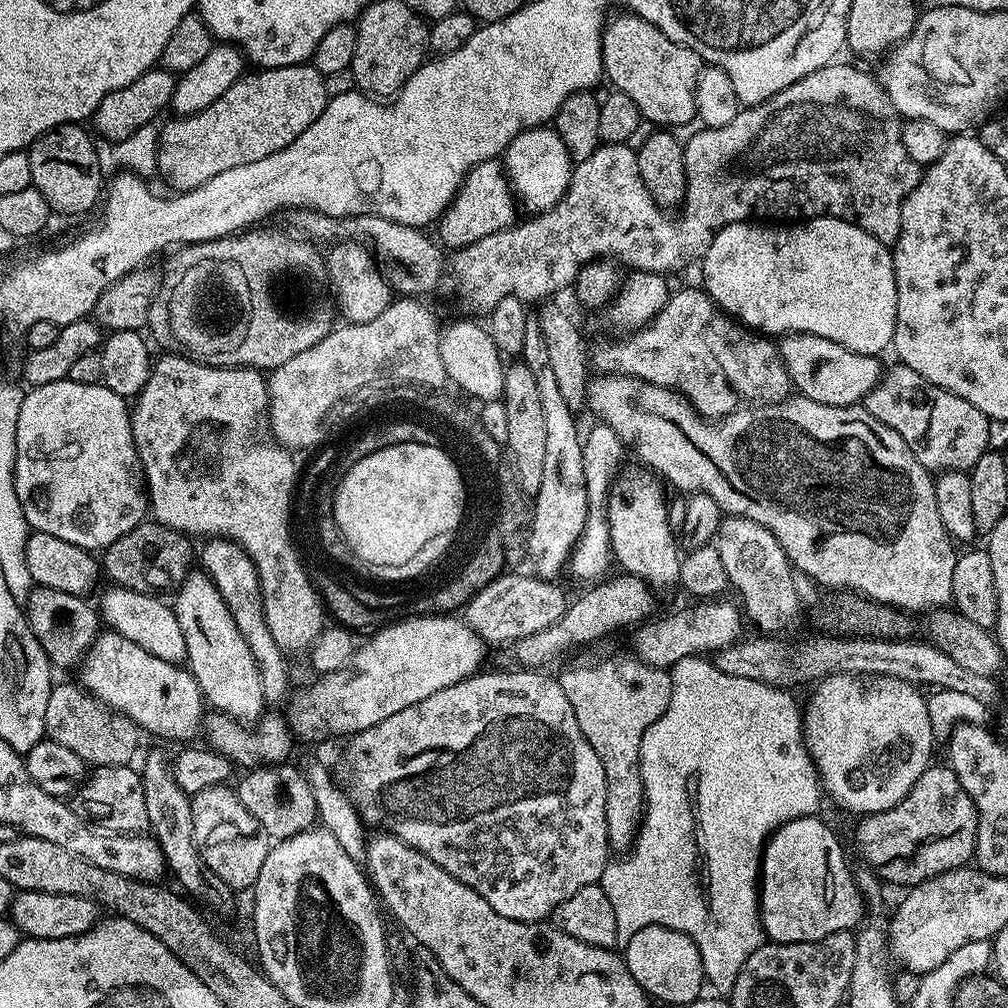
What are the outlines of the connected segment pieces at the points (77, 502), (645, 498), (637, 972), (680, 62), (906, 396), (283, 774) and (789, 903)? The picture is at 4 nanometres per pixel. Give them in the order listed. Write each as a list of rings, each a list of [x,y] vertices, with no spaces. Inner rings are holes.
[[[59,380],[50,382],[46,386],[38,386],[28,390],[24,400],[19,401],[20,409],[18,418],[14,421],[16,433],[16,493],[18,502],[22,506],[22,514],[26,514],[29,529],[46,534],[54,534],[54,538],[62,538],[62,542],[70,542],[79,548],[85,548],[93,554],[99,553],[117,542],[124,534],[140,525],[146,520],[149,511],[148,494],[144,469],[140,466],[140,455],[136,452],[136,443],[132,433],[132,417],[130,415],[130,404],[127,399],[114,390],[110,390],[102,382],[98,384],[83,384],[73,380]]]
[[[644,472],[621,475],[615,481],[614,490],[608,493],[606,511],[612,555],[615,563],[620,563],[625,573],[644,580],[652,590],[677,587],[680,584],[682,559],[678,536],[670,530],[666,495],[659,484],[661,481],[655,475]]]
[[[657,924],[646,926],[642,930],[638,930],[638,934],[634,934],[634,938],[630,938],[628,944],[623,945],[622,955],[630,975],[653,1001],[659,1002],[661,1000],[664,1004],[682,1006],[691,1000],[700,999],[705,991],[706,977],[702,966],[702,954],[698,954],[698,946],[694,946],[692,939],[678,930],[670,930],[666,926],[658,926]]]
[[[616,14],[604,25],[602,62],[604,76],[617,92],[638,106],[641,117],[652,126],[689,124],[697,119],[695,90],[702,71],[700,55],[662,34],[658,26],[640,16]]]
[[[899,362],[893,364],[893,368],[889,372],[887,369],[881,375],[880,382],[862,401],[863,408],[870,414],[874,414],[874,418],[878,418],[878,422],[886,422],[886,426],[890,426],[890,430],[896,431],[902,437],[902,442],[906,442],[906,446],[910,446],[914,458],[918,458],[920,465],[929,472],[933,474],[947,471],[967,473],[974,466],[974,462],[978,462],[978,458],[982,458],[982,454],[989,451],[988,427],[990,427],[990,421],[988,416],[982,414],[982,410],[978,410],[978,406],[970,406],[970,402],[966,402],[966,398],[958,398],[958,394],[950,394],[946,390],[934,386],[934,382],[922,378],[922,374],[918,374],[918,370],[910,370],[910,366]]]
[[[281,762],[275,766],[257,766],[244,774],[248,776],[242,777],[240,785],[235,785],[234,788],[236,797],[242,802],[242,806],[246,806],[246,810],[250,810],[250,814],[254,814],[254,818],[262,826],[264,833],[276,842],[290,838],[299,832],[305,832],[307,828],[313,827],[317,823],[314,794],[310,790],[305,773],[291,768],[290,765],[291,763]]]
[[[819,815],[794,818],[781,824],[764,843],[762,883],[760,893],[760,926],[764,935],[774,944],[814,942],[835,932],[855,929],[863,921],[866,905],[856,888],[853,869],[848,869],[844,848],[832,828]]]

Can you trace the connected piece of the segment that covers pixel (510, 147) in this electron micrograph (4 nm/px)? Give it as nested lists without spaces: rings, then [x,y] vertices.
[[[550,126],[531,128],[516,135],[505,148],[502,164],[515,197],[532,214],[548,211],[564,197],[574,167],[561,136]]]

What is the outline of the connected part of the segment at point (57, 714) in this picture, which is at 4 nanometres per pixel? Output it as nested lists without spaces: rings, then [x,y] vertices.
[[[53,683],[50,699],[46,702],[46,736],[66,746],[66,750],[78,754],[85,765],[96,768],[109,768],[119,764],[131,765],[132,755],[140,744],[141,729],[130,718],[120,712],[114,712],[88,693],[88,689],[79,683]]]

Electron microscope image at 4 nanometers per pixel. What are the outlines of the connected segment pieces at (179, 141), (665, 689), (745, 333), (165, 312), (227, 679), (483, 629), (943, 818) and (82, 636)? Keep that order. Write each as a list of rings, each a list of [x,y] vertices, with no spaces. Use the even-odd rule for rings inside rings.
[[[311,62],[249,71],[206,110],[162,124],[156,172],[173,193],[194,190],[222,170],[258,162],[258,158],[290,146],[326,110],[329,99],[326,77]]]
[[[631,655],[612,656],[597,664],[568,668],[558,676],[562,694],[574,706],[578,730],[594,746],[602,770],[606,770],[606,834],[609,849],[632,847],[644,815],[644,787],[640,773],[642,734],[670,706],[672,678],[663,668],[655,668]]]
[[[684,288],[681,292],[673,291],[668,297],[666,306],[662,306],[662,310],[649,322],[645,328],[637,328],[629,331],[621,340],[600,340],[596,345],[590,348],[590,364],[597,373],[607,374],[610,376],[633,376],[635,380],[643,380],[646,384],[657,384],[663,388],[671,388],[672,391],[680,393],[701,416],[705,418],[719,418],[721,416],[729,416],[731,412],[735,412],[741,407],[742,402],[763,402],[766,404],[777,404],[779,400],[787,400],[793,391],[792,380],[788,376],[786,366],[780,357],[780,349],[775,343],[771,344],[769,337],[764,334],[757,334],[755,331],[749,330],[745,325],[737,322],[733,317],[729,316],[719,304],[712,301],[712,297],[707,292],[696,288]]]
[[[251,228],[241,233],[233,233],[222,239],[207,240],[206,242],[198,242],[197,244],[185,244],[177,247],[171,253],[172,257],[165,262],[162,267],[160,288],[156,291],[155,296],[152,297],[152,305],[148,311],[148,323],[146,325],[147,331],[152,331],[151,339],[164,347],[169,353],[184,353],[202,364],[210,364],[216,367],[248,367],[259,368],[263,372],[271,372],[278,366],[282,366],[285,362],[290,362],[297,354],[302,354],[302,350],[310,350],[310,346],[316,344],[316,328],[300,328],[300,320],[286,320],[285,317],[280,316],[275,308],[271,305],[271,296],[268,292],[272,292],[272,280],[276,280],[276,276],[284,276],[284,272],[288,272],[288,276],[292,276],[292,272],[296,272],[296,276],[304,276],[304,272],[316,272],[316,260],[321,256],[313,245],[305,239],[290,238],[280,230],[272,228]]]
[[[192,570],[175,593],[174,611],[178,626],[182,626],[182,638],[186,638],[186,667],[198,682],[205,701],[212,704],[217,713],[233,716],[245,726],[255,725],[265,715],[266,705],[262,694],[262,678],[258,678],[258,666],[250,655],[250,646],[230,614],[230,606],[218,594],[218,586],[203,570]]]
[[[520,572],[502,574],[490,586],[486,586],[462,609],[464,623],[483,638],[485,645],[507,644],[538,634],[562,618],[566,599],[559,583],[542,580],[535,574],[523,576]],[[509,575],[509,576],[508,576]]]
[[[930,766],[914,782],[912,789],[890,810],[874,812],[863,817],[856,828],[856,848],[865,865],[871,868],[885,885],[904,884],[915,886],[923,880],[934,878],[943,872],[963,868],[975,857],[976,835],[978,834],[978,814],[970,794],[962,790],[962,782],[947,766]]]
[[[33,587],[32,593],[26,601],[26,615],[28,625],[32,627],[32,632],[38,638],[38,642],[42,646],[42,650],[47,654],[48,659],[52,661],[57,669],[72,668],[75,669],[87,657],[88,650],[92,643],[96,640],[98,633],[102,628],[102,620],[98,615],[97,609],[88,605],[89,601],[82,596],[74,594],[66,594],[62,590],[54,590],[53,588]]]

